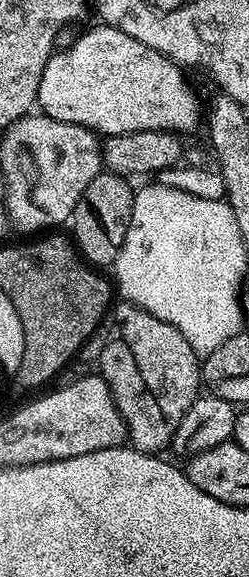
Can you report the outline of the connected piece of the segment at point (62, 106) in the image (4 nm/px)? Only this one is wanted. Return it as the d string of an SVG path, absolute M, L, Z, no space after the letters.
M107 26L95 27L82 33L65 52L53 51L46 62L46 70L42 70L42 82L36 95L39 111L43 115L58 122L86 126L101 137L146 130L185 134L194 131L199 124L201 127L202 104L200 108L195 90L180 73L183 72L181 65L167 60L158 54L158 50L150 50L150 46L142 46L142 42L134 42L134 38L130 38L130 34L122 34L122 30Z

